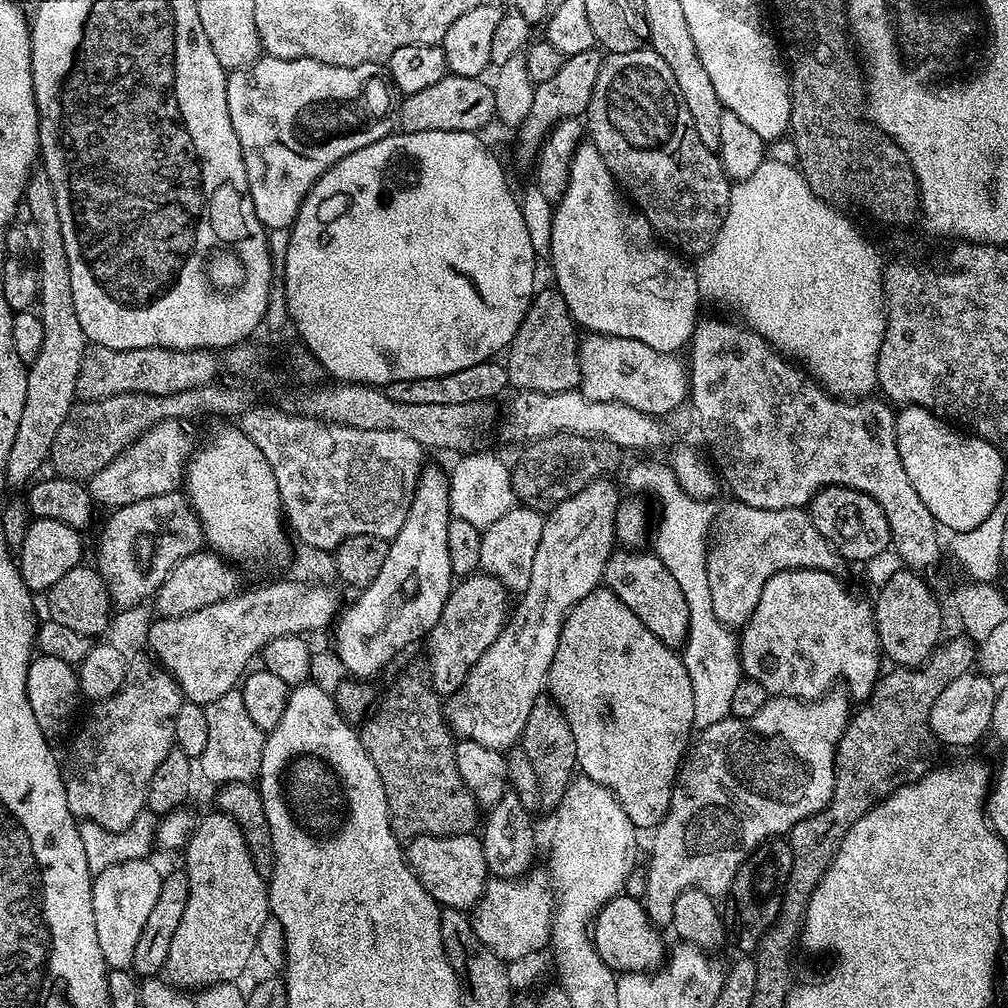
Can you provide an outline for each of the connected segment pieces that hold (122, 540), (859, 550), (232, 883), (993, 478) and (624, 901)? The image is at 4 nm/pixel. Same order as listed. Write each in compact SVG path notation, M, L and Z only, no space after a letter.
M183 491L167 492L115 509L100 532L94 567L106 582L117 609L143 604L155 597L162 582L190 554L205 547L204 527Z
M842 486L824 488L813 496L810 515L814 526L818 528L818 534L829 540L835 552L845 561L867 562L870 558L874 558L874 554L889 551L892 543L890 522L886 522L882 506L878 506L878 502L874 502L872 496Z
M213 810L201 820L199 817L182 849L182 855L182 868L187 872L190 882L190 898L186 898L182 922L178 922L178 930L174 930L174 939L170 941L170 954L164 963L166 979L181 990L201 990L210 984L239 981L239 976L247 970L248 963L256 952L256 939L259 938L264 923L269 923L270 920L268 885L254 866L248 843L238 822L219 810Z
M916 404L901 407L895 413L895 418L898 458L902 458L902 466L906 466L906 475L909 476L914 490L918 490L918 498L926 502L926 510L930 510L937 525L941 529L949 528L949 533L955 534L973 530L980 522L985 521L1005 491L1005 456L981 436L969 434L953 426L945 417L936 416L930 410L919 408Z
M623 894L607 900L592 921L592 941L598 958L606 962L617 974L625 972L650 972L660 967L666 959L666 947L660 937L661 929L653 924L643 903Z

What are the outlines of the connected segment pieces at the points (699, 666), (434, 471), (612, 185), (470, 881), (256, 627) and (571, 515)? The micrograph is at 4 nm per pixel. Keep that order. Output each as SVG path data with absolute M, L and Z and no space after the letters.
M638 461L628 472L628 484L636 494L653 492L660 507L660 521L654 524L654 551L662 566L666 566L666 570L670 570L671 576L678 581L686 598L686 610L690 610L690 626L682 645L682 659L686 674L690 674L690 686L694 686L692 727L703 730L714 726L714 722L722 722L732 716L730 702L742 679L737 637L733 629L714 614L714 602L710 602L708 549L718 508L711 499L699 500L686 494L678 478L664 462Z
M431 466L425 467L420 473L418 482L416 483L416 493L414 498L410 502L410 510L406 514L406 522L402 522L402 530L398 530L398 534L388 545L388 553L386 554L386 562L382 566L382 570L378 574L378 578L374 578L374 582L370 582L368 588L363 589L359 593L360 596L356 600L356 604L352 604L343 609L339 613L338 619L335 621L334 629L336 628L336 634L334 630L334 656L340 659L340 664L345 668L347 675L352 678L372 678L368 676L376 676L396 655L399 654L403 648L411 646L415 640L423 641L431 632L433 626L438 622L438 618L442 614L442 610L449 604L448 595L451 594L454 587L454 577L452 574L452 567L450 566L450 550L446 547L446 526L450 519L449 511L449 473L444 472L440 468L431 468Z
M590 142L581 143L572 155L568 183L562 198L555 201L549 257L554 287L566 298L566 306L581 329L588 328L584 330L600 332L603 336L634 338L646 342L646 346L654 346L654 350L673 354L679 353L679 348L683 344L685 347L696 333L702 297L695 271L661 243L647 218L629 203L618 187L606 162L602 162L602 154L598 154L598 146Z
M471 832L457 836L415 836L407 841L406 863L416 880L422 882L425 893L445 908L475 908L490 876L479 835Z
M286 578L252 590L243 589L230 599L190 614L155 619L146 644L151 655L175 677L183 697L189 703L206 706L233 691L252 658L274 638L327 629L342 608L339 594L330 587Z
M608 478L590 481L582 490L578 490L578 494L566 498L566 502L544 516L542 542L538 542L538 551L534 554L530 582L517 599L520 601L517 604L515 601L508 623L498 634L490 650L486 650L486 654L482 654L482 658L474 662L459 690L443 701L444 719L452 729L453 737L482 742L482 746L501 750L511 749L519 741L526 726L526 718L530 718L530 709L545 691L548 671L558 650L564 619L573 606L586 598L586 594L601 587L606 562L611 558L617 543L616 510L620 507L622 496L621 493L616 493L616 488L610 481Z

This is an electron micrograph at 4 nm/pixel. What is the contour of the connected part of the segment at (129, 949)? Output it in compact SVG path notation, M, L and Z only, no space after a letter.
M151 859L118 862L93 875L92 905L94 906L94 930L98 930L98 946L102 949L102 958L109 968L131 969L134 962L134 950L138 947L138 938L146 927L146 918L154 910L154 902L158 902L158 894L162 890L162 872L159 872Z

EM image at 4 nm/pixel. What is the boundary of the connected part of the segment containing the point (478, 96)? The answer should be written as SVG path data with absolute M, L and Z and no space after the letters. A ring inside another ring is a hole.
M443 76L434 82L434 86L426 86L426 90L404 96L401 101L398 104L398 124L405 132L446 130L479 133L480 128L493 123L496 114L491 83L475 76Z

